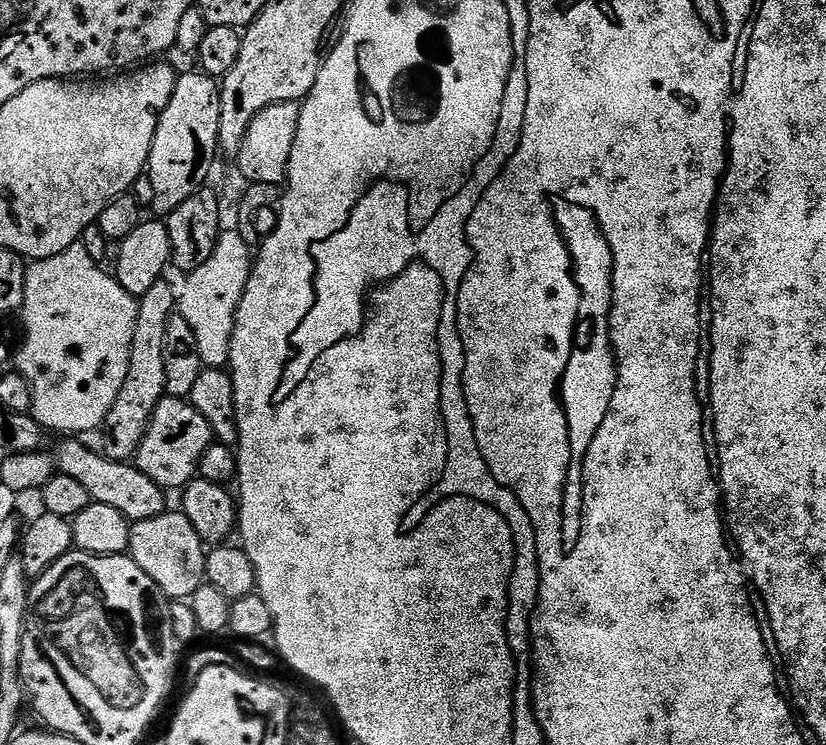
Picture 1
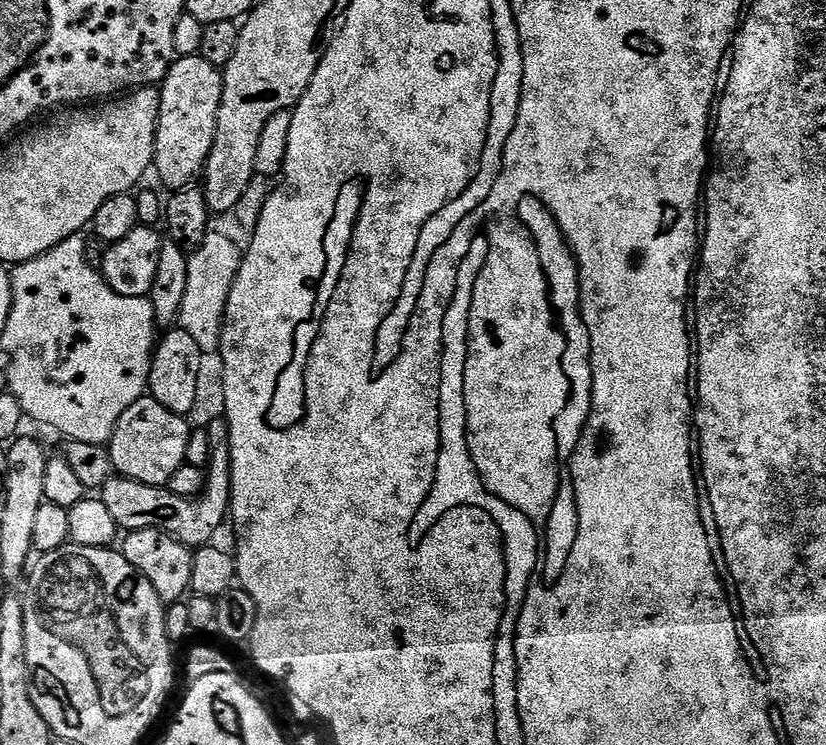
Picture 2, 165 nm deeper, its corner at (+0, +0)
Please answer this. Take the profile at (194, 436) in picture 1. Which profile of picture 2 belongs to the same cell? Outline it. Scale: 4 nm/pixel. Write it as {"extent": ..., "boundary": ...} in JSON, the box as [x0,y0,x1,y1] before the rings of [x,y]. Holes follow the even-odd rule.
{"extent":[106,395,194,486],"boundary":[[[144,395],[138,402],[134,402],[134,406],[130,406],[130,410],[126,410],[126,414],[122,414],[122,418],[118,418],[114,434],[106,445],[113,469],[128,480],[142,482],[146,486],[167,486],[170,478],[174,478],[176,471],[186,462],[186,446],[190,446],[194,431],[193,425],[188,425],[188,422],[185,417],[174,414],[174,410],[166,410],[166,406],[162,406],[162,402],[155,400],[152,395]]]}

